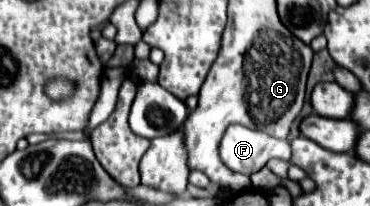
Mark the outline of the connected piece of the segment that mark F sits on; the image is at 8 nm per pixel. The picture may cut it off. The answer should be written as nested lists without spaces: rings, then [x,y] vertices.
[[[230,125],[220,143],[220,157],[232,171],[252,175],[274,157],[292,163],[292,149],[288,141],[274,139],[244,125]]]

